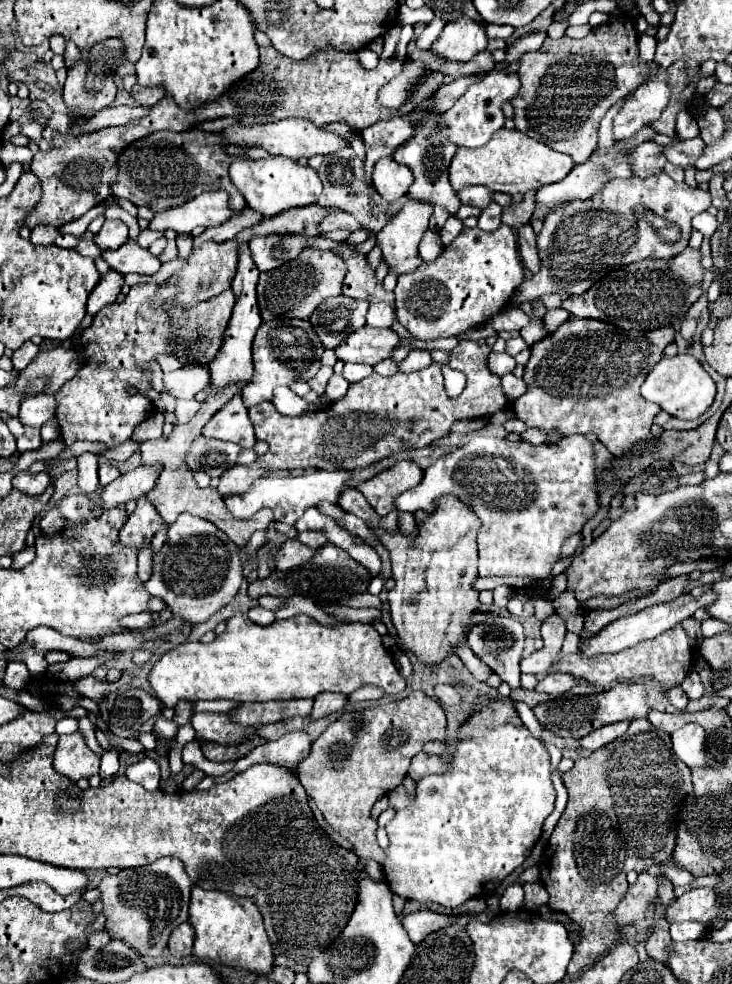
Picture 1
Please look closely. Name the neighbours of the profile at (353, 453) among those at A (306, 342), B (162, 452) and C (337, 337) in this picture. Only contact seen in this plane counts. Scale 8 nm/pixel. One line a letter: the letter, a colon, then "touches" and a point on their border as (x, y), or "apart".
A: touches (259, 403)
B: touches (219, 494)
C: apart

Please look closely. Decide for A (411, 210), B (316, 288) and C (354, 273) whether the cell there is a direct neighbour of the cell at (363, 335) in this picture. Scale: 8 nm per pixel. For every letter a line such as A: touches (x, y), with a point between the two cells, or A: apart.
A: apart
B: apart
C: apart

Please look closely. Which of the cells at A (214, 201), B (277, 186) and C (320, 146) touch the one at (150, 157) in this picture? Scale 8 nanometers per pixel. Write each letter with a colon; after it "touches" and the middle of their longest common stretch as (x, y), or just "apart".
A: touches (199, 195)
B: touches (234, 184)
C: touches (226, 138)

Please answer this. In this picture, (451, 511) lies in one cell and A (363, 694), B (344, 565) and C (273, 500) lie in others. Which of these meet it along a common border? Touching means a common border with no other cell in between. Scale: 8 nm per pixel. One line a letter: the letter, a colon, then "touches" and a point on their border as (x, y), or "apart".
A: apart
B: apart
C: touches (340, 494)

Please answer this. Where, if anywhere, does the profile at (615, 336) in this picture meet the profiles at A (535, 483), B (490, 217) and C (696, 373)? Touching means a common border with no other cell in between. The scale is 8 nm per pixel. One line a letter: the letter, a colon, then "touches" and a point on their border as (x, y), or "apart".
A: touches (575, 434)
B: apart
C: touches (643, 382)

